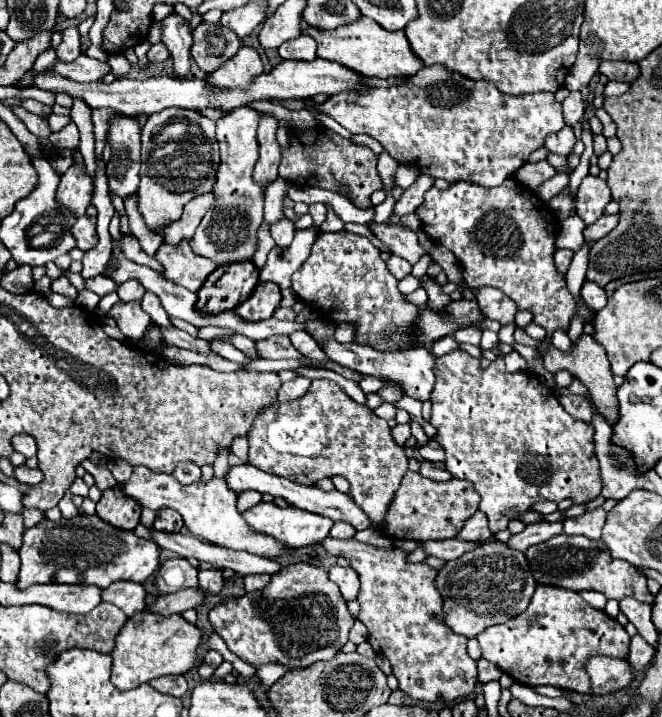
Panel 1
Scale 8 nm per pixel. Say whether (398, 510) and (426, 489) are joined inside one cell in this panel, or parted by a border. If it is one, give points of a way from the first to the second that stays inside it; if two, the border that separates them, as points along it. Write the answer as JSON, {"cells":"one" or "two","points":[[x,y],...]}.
{"cells":"one","points":[[409,496]]}

